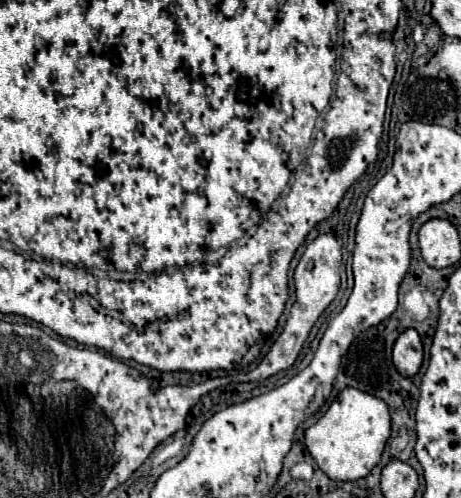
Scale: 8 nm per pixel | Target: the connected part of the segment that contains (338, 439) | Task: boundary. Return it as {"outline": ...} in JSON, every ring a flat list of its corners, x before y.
{"outline":[[345,388,333,400,329,410,305,430,305,446,317,466,331,480,359,480,371,472,371,468,381,460,383,448,391,434,391,418,387,404,367,392,357,388]]}

